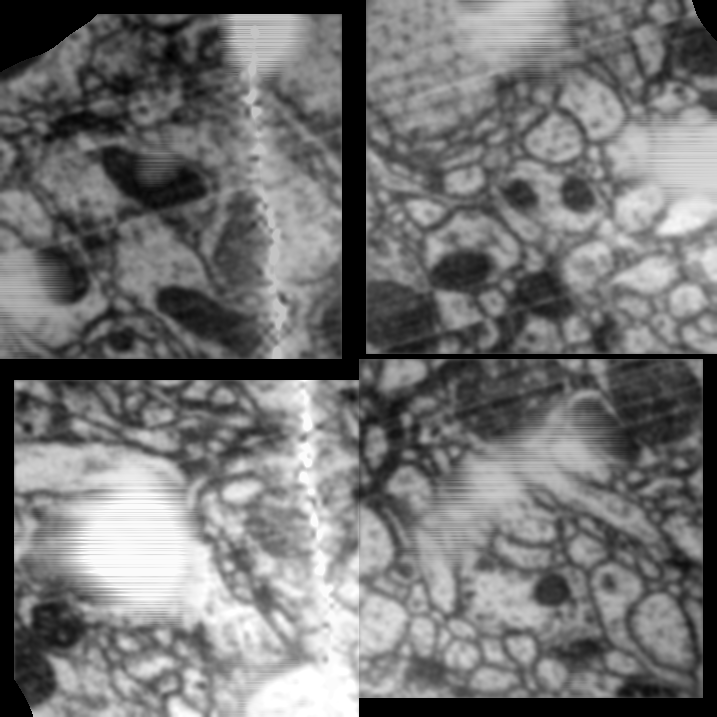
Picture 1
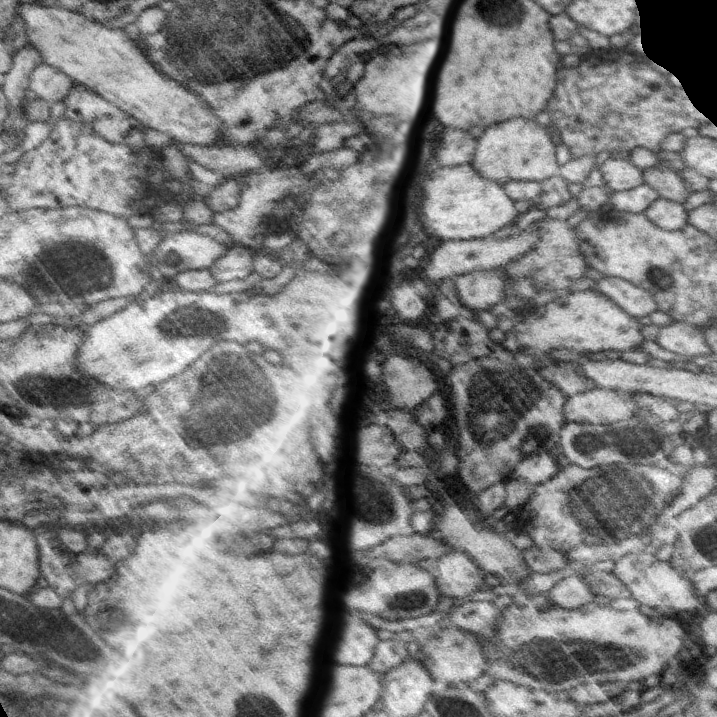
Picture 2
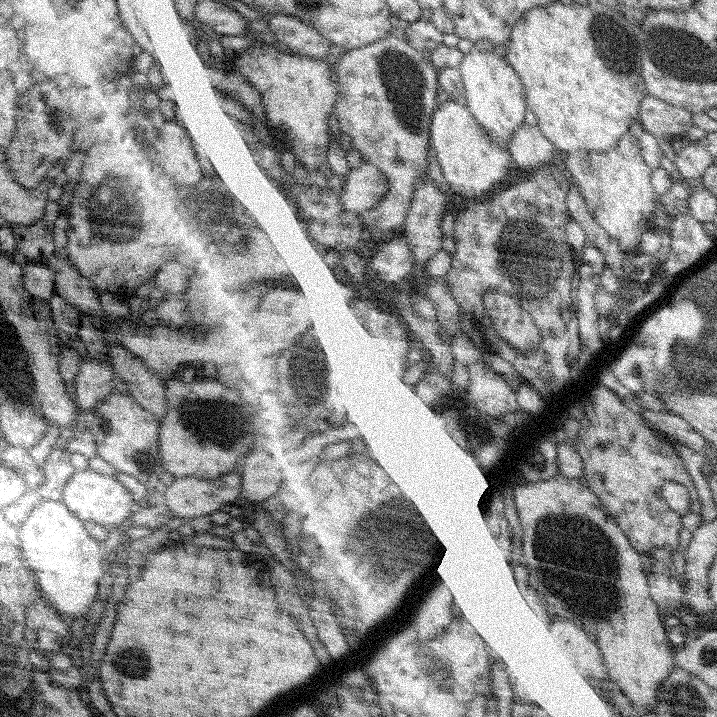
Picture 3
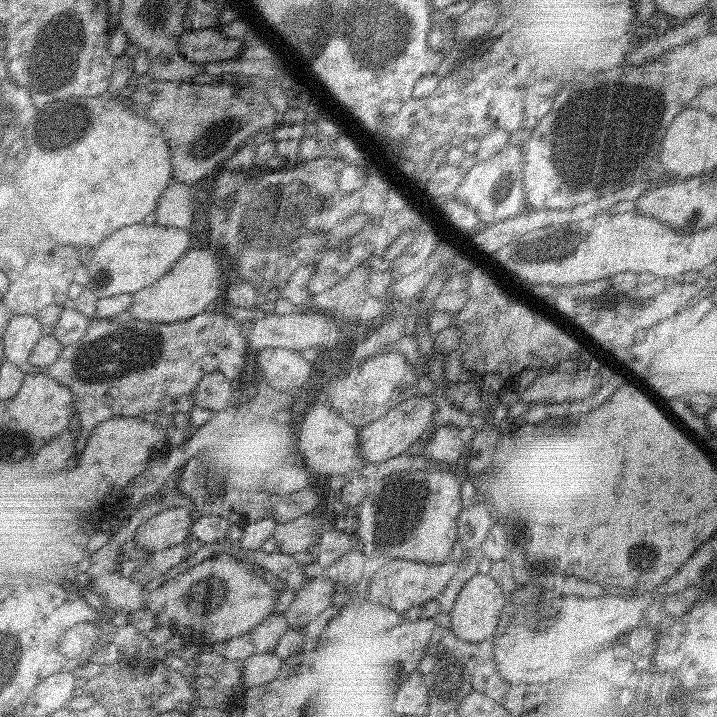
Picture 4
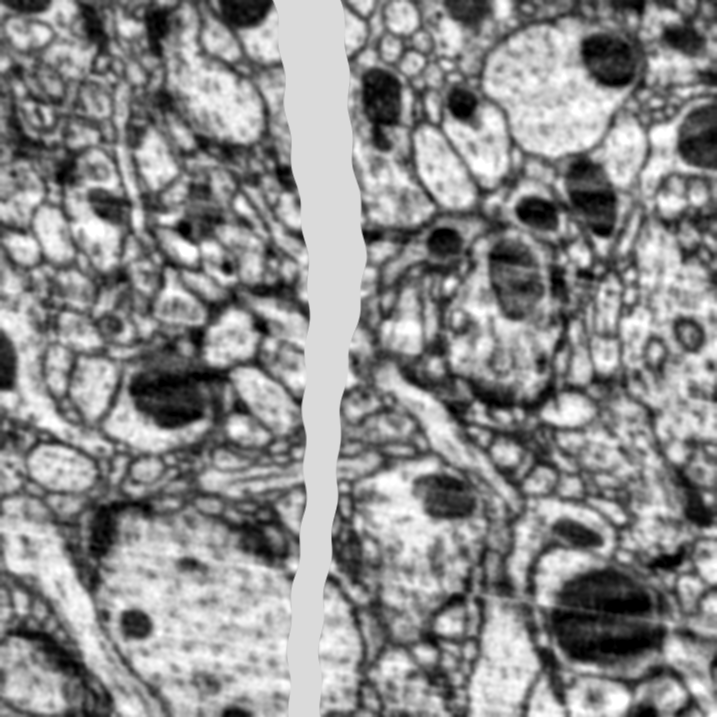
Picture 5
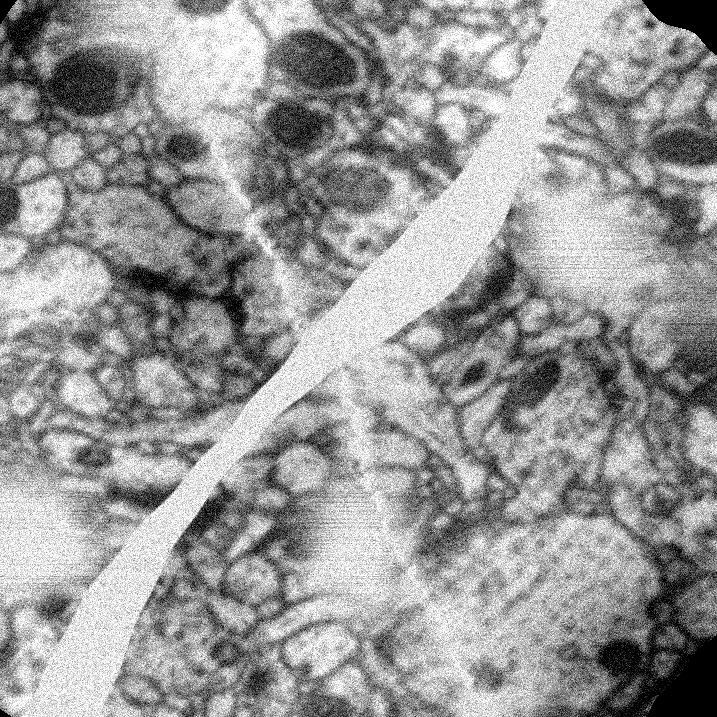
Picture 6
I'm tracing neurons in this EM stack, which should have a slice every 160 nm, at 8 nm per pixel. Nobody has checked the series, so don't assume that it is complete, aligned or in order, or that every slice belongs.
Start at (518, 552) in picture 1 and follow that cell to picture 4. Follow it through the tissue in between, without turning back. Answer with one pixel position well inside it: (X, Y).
(54, 454)

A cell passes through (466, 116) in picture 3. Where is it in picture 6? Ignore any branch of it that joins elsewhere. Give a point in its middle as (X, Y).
(215, 207)

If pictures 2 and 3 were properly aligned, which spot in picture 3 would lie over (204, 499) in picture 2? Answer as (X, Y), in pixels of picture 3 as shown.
(330, 637)

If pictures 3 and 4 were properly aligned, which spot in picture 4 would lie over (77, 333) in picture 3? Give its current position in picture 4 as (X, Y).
(313, 628)

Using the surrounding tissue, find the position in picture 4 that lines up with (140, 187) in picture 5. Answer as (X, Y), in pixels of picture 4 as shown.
(194, 552)

